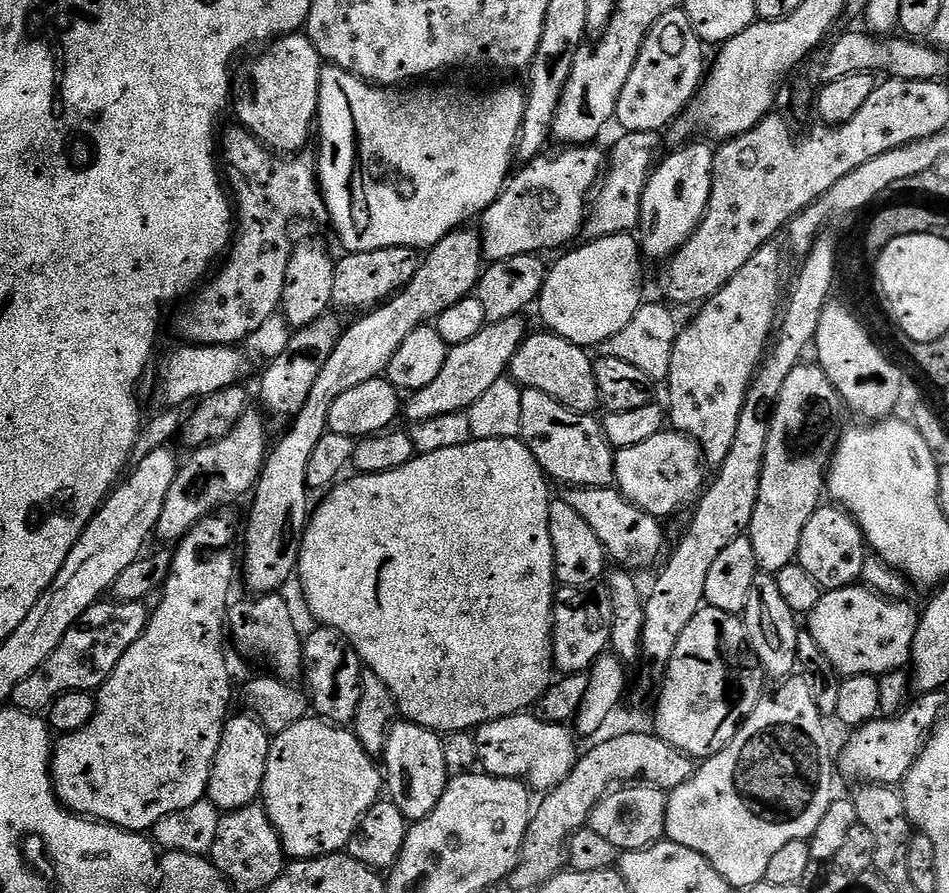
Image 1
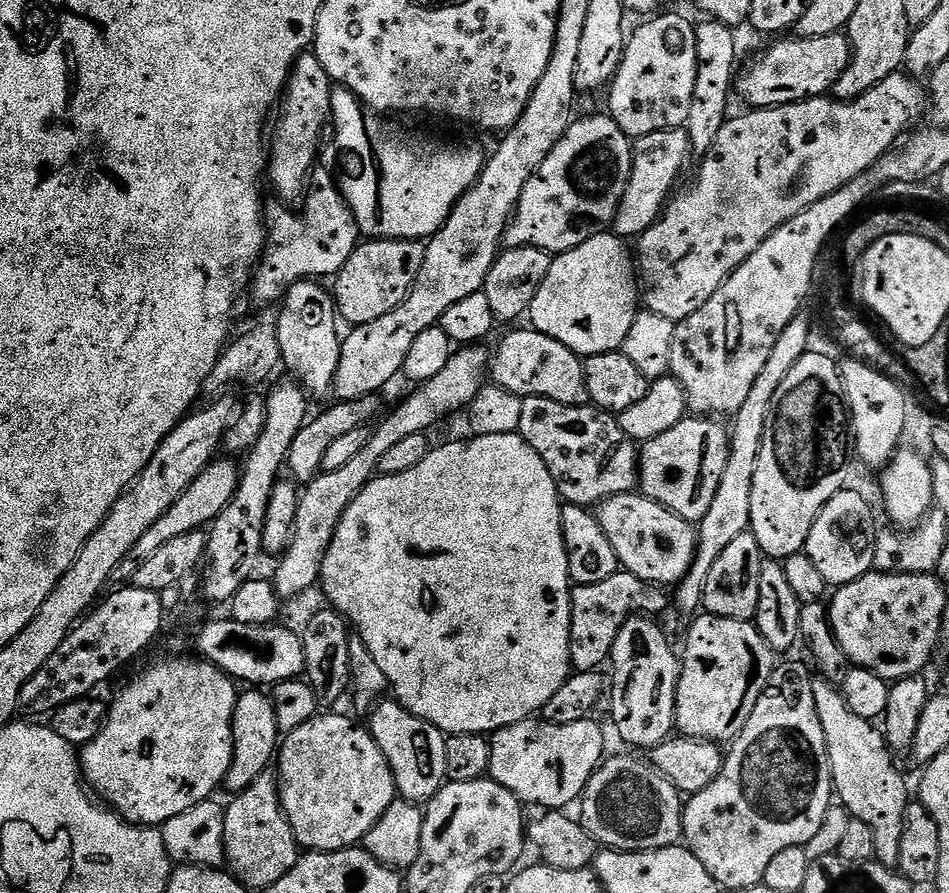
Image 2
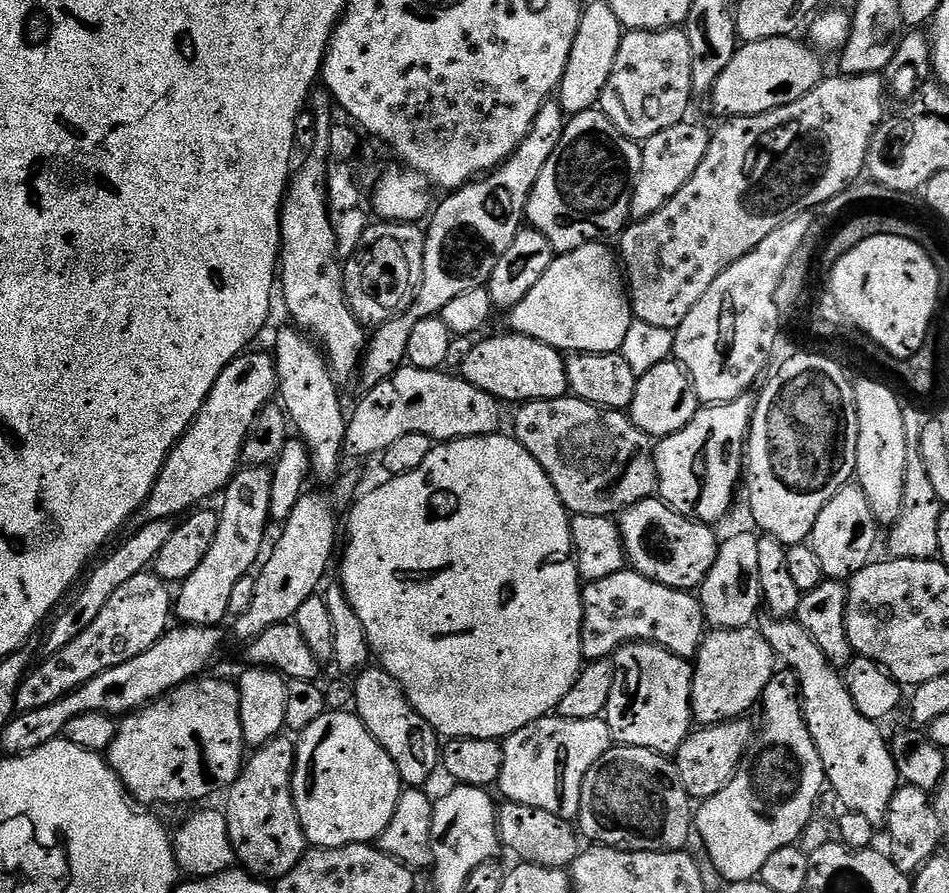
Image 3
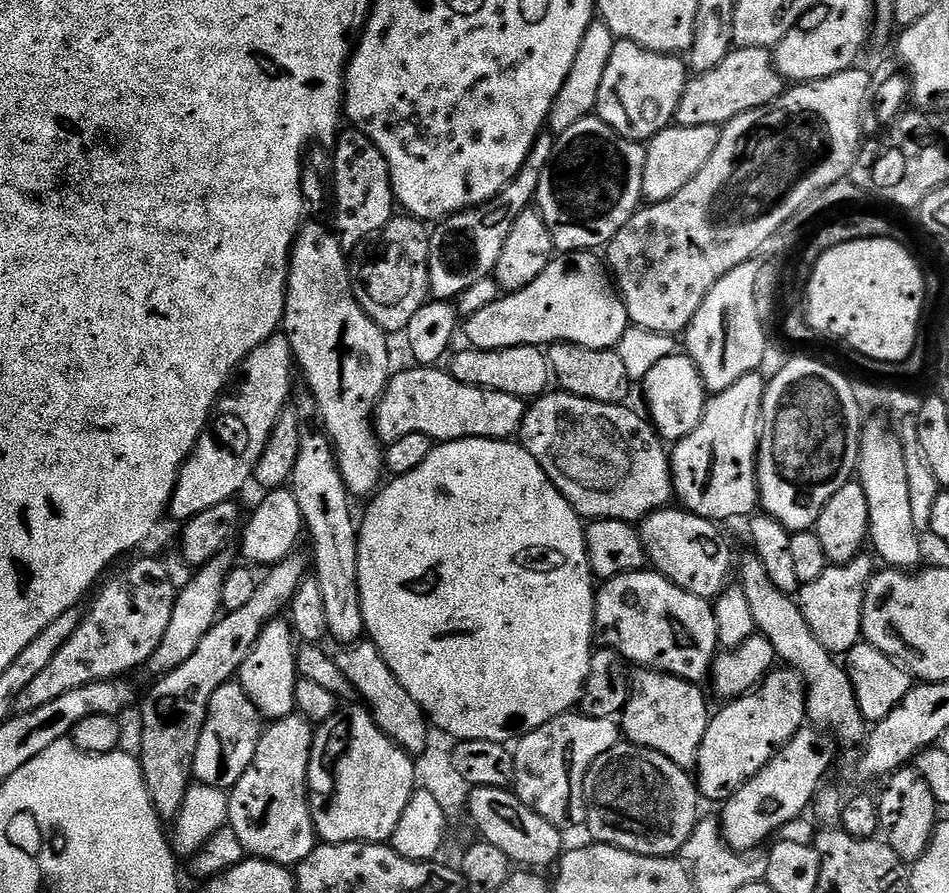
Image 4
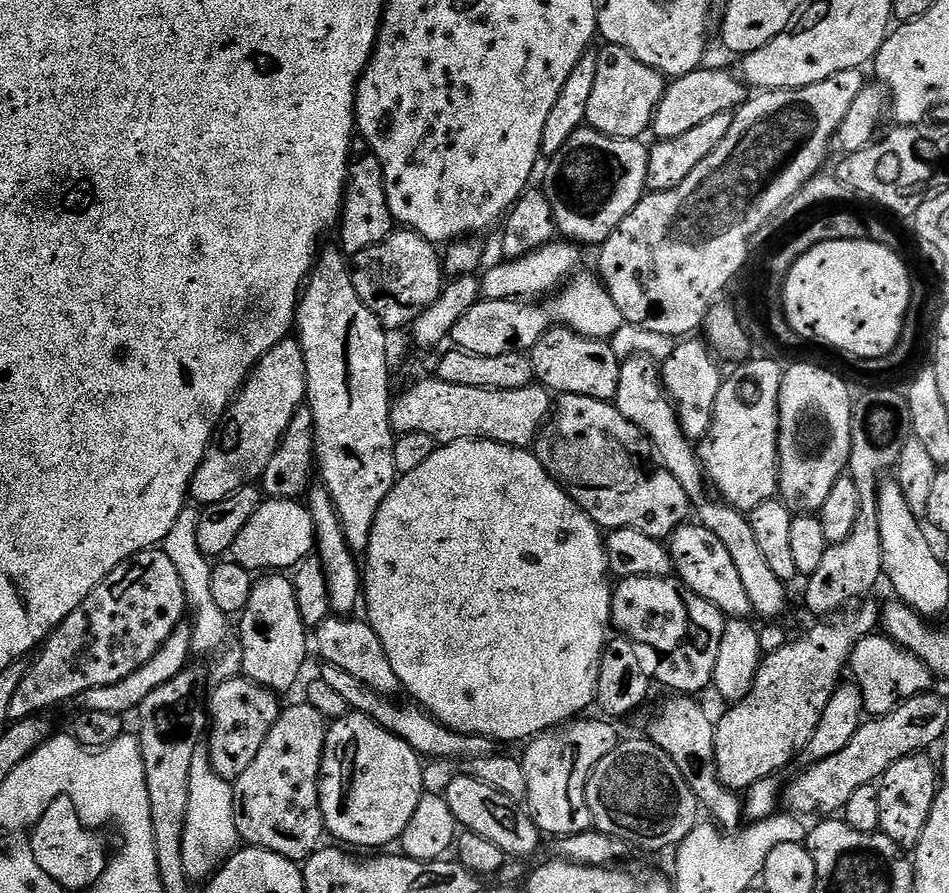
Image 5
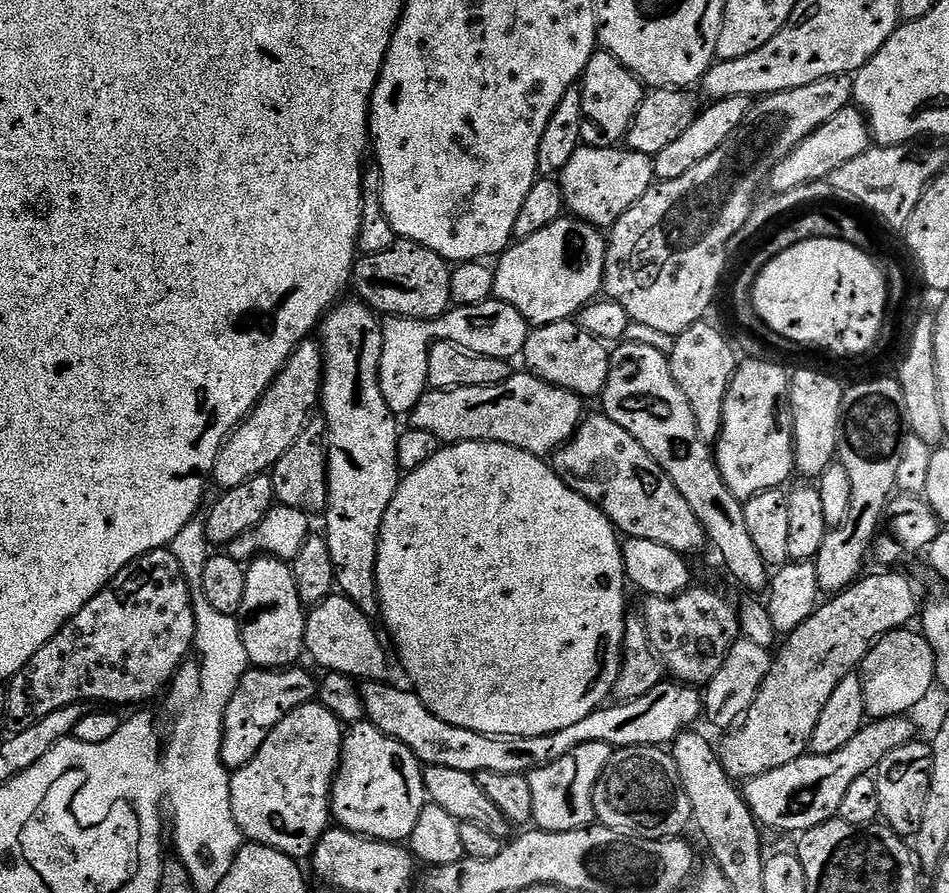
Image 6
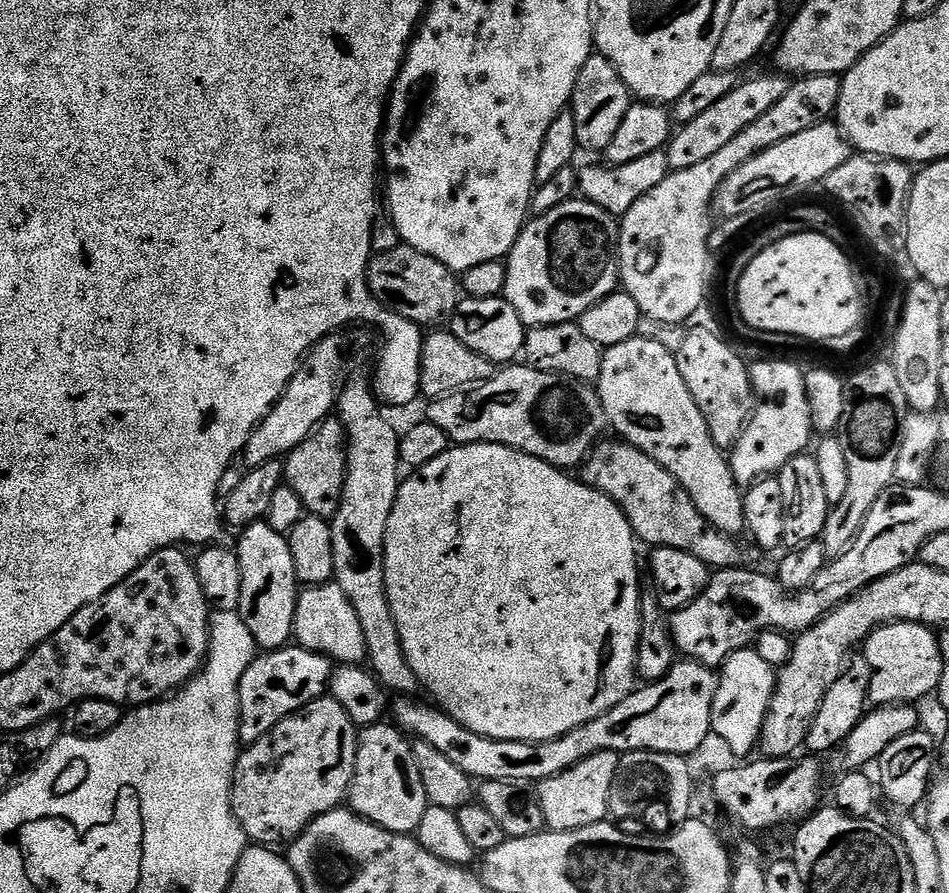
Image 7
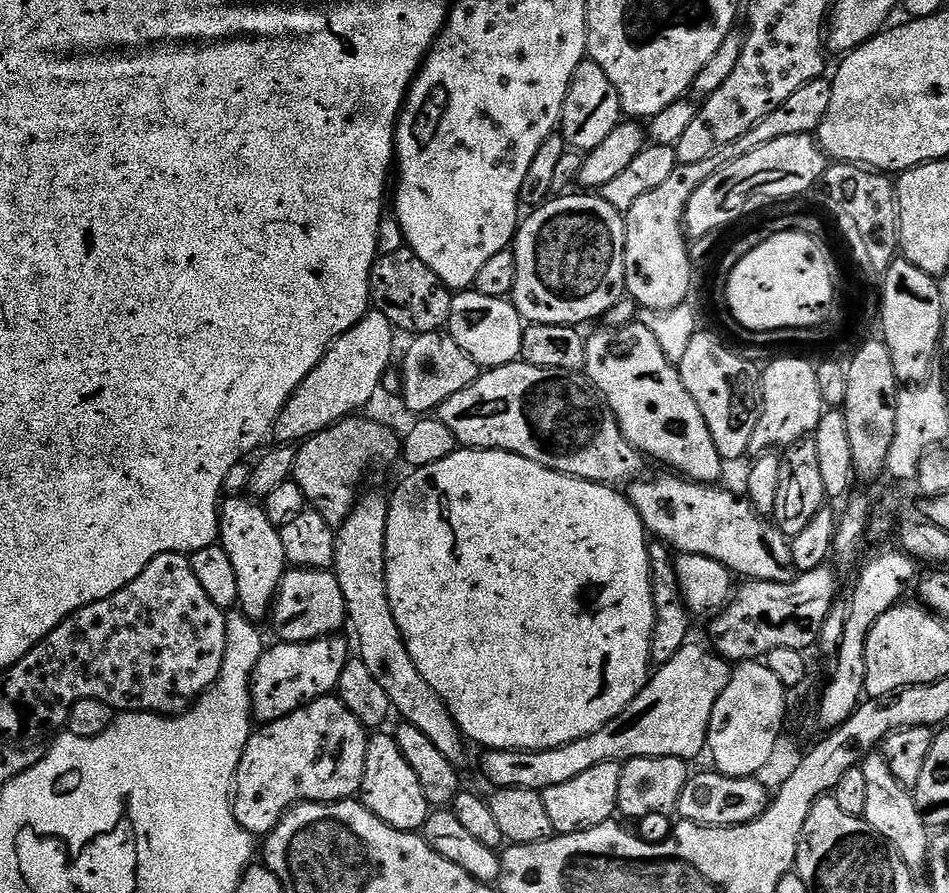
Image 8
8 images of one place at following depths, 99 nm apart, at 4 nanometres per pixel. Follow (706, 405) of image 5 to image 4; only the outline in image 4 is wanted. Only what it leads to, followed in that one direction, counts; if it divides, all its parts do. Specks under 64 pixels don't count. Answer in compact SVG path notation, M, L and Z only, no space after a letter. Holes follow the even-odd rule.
M687 354L662 358L662 362L658 362L658 366L650 370L650 374L646 374L642 388L644 388L644 400L648 403L647 419L661 440L675 442L686 438L686 434L693 432L702 422L706 389L696 363Z

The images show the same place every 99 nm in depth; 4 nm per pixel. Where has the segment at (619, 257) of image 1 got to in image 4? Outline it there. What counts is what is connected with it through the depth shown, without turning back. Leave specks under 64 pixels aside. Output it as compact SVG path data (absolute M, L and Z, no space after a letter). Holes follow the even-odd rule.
M585 250L582 252L570 252L567 254L557 255L546 266L546 270L542 270L542 274L538 274L538 278L534 278L534 282L530 282L530 286L526 286L522 290L511 294L501 295L499 300L495 300L490 306L486 306L486 310L478 310L478 314L467 317L462 324L462 332L468 335L467 343L474 348L482 350L502 350L503 348L513 348L514 346L547 346L550 344L577 344L583 348L606 348L609 350L615 349L619 344L622 334L626 334L626 330L630 327L628 319L628 311L624 305L624 299L620 297L620 293L614 283L613 277L610 275L609 269L605 267L595 251Z

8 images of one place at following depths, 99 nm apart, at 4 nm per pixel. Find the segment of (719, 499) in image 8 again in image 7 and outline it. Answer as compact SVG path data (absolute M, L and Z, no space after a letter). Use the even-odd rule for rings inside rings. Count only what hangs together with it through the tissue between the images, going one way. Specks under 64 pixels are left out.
M619 438L601 439L582 465L582 479L606 494L626 514L637 541L652 548L673 548L694 554L709 570L734 568L741 563L740 548L733 537L709 526L690 502L690 494L654 458Z

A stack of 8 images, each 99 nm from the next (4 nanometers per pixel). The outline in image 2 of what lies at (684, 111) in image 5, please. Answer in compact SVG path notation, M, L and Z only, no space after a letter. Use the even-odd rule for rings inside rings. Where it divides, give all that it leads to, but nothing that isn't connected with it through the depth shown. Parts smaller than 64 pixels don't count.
M843 31L784 39L788 38L777 39L777 44L770 45L745 72L743 69L737 75L735 95L740 95L749 109L777 108L779 104L797 104L813 96L828 96L852 60L852 46Z

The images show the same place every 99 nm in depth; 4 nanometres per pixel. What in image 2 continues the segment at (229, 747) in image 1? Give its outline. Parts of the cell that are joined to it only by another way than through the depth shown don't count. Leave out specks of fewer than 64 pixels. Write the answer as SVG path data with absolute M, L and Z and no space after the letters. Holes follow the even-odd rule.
M264 690L241 691L236 697L236 705L234 706L234 718L232 719L232 761L224 779L223 787L225 789L229 788L229 793L232 794L246 790L246 786L250 786L250 782L254 782L254 778L258 778L262 773L269 771L270 765L268 763L271 760L273 763L281 740L282 733L278 726L278 718L272 705L271 695Z

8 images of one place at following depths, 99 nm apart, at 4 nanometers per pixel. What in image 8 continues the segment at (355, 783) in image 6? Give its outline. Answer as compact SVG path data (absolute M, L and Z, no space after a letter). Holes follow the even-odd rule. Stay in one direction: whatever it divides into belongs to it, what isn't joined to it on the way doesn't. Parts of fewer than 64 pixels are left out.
M376 734L368 741L366 750L366 770L360 783L359 799L382 822L394 826L403 832L420 832L430 815L430 805L422 786L418 783L418 774L410 767L410 762L402 758L398 750L395 735Z

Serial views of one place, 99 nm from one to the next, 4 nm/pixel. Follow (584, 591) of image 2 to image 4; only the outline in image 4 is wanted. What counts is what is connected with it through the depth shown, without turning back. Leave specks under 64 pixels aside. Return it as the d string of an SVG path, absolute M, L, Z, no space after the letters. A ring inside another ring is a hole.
M655 570L631 572L603 581L596 590L594 622L595 639L603 647L621 652L629 665L656 668L683 680L707 681L720 648L715 607L709 601L682 590Z

